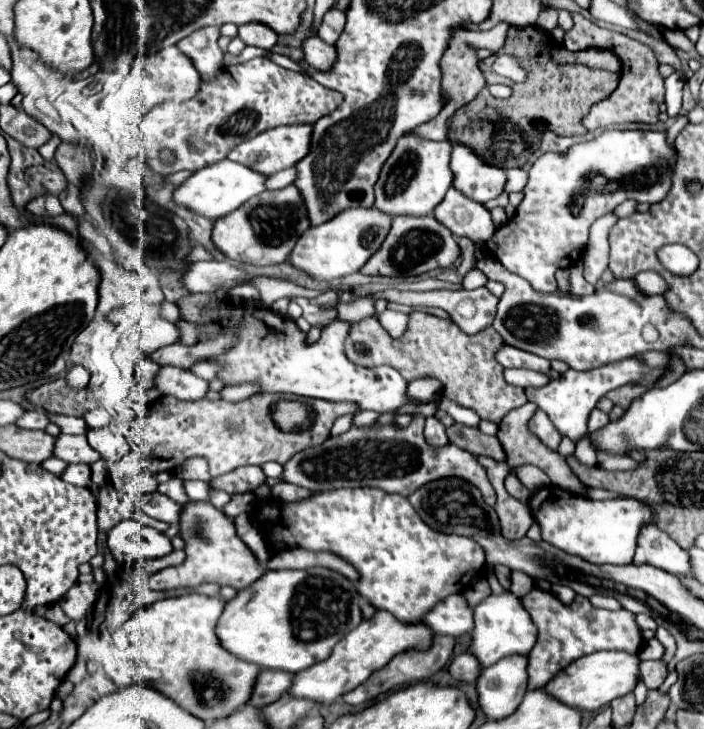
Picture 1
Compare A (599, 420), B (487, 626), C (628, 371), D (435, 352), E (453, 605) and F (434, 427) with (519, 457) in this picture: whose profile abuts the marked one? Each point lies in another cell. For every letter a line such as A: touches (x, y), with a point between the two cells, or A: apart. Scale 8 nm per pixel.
A: apart
B: apart
C: touches (534, 402)
D: touches (510, 411)
E: apart
F: apart

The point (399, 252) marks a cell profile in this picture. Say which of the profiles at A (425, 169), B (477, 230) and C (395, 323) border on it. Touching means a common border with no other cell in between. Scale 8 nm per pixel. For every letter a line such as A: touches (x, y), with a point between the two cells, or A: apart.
A: touches (412, 215)
B: touches (442, 224)
C: apart

